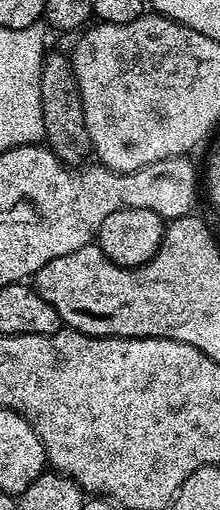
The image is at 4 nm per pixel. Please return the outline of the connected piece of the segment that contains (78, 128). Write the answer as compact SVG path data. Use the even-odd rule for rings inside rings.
M45 53L40 73L40 99L44 121L44 142L48 149L53 150L65 166L83 167L93 157L94 151L90 132L86 132L86 116L82 112L82 96L76 83L76 73L72 67L72 59L67 53Z

